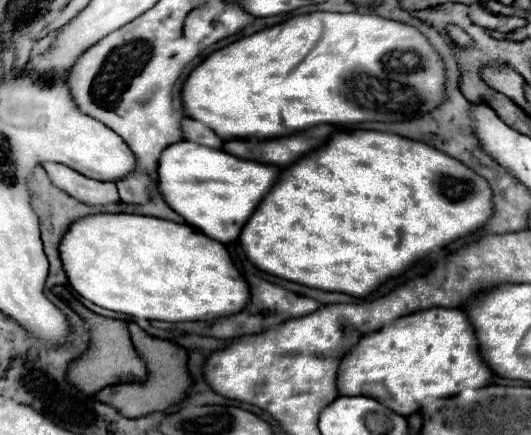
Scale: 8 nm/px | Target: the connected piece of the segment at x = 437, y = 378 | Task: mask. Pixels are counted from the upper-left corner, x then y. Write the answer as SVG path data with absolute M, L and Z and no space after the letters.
M428 308L396 318L372 334L364 334L360 344L344 356L344 362L340 362L336 386L342 396L370 396L388 406L392 412L410 416L418 412L420 402L428 398L446 398L466 388L484 388L492 384L492 376L494 372L482 362L478 354L478 342L466 314L460 308Z

